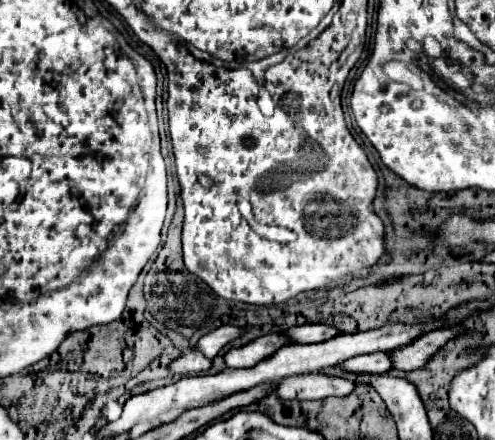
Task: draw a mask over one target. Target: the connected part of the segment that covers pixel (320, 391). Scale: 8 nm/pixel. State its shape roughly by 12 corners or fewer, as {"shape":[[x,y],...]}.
{"shape":[[308,373],[278,381],[280,399],[324,399],[352,393],[346,377]]}

